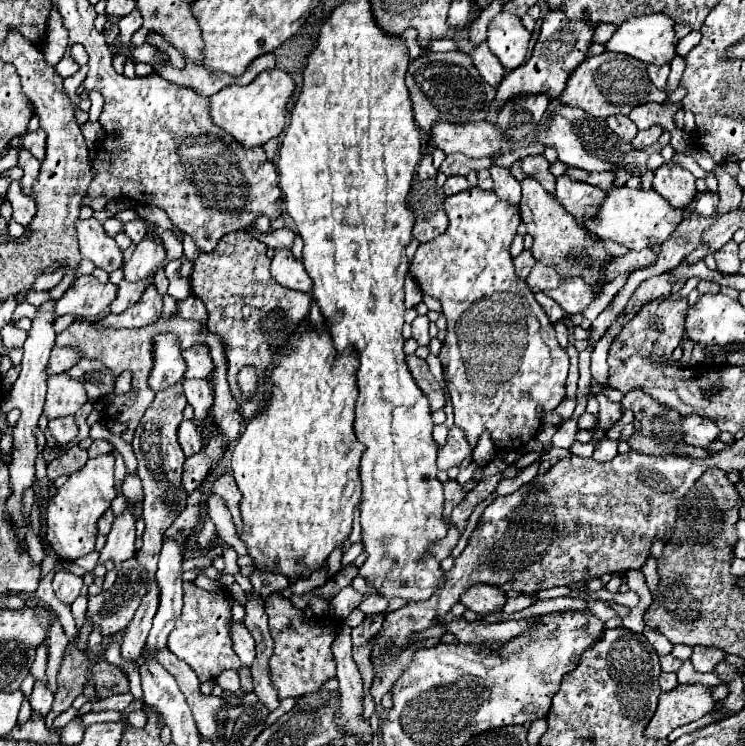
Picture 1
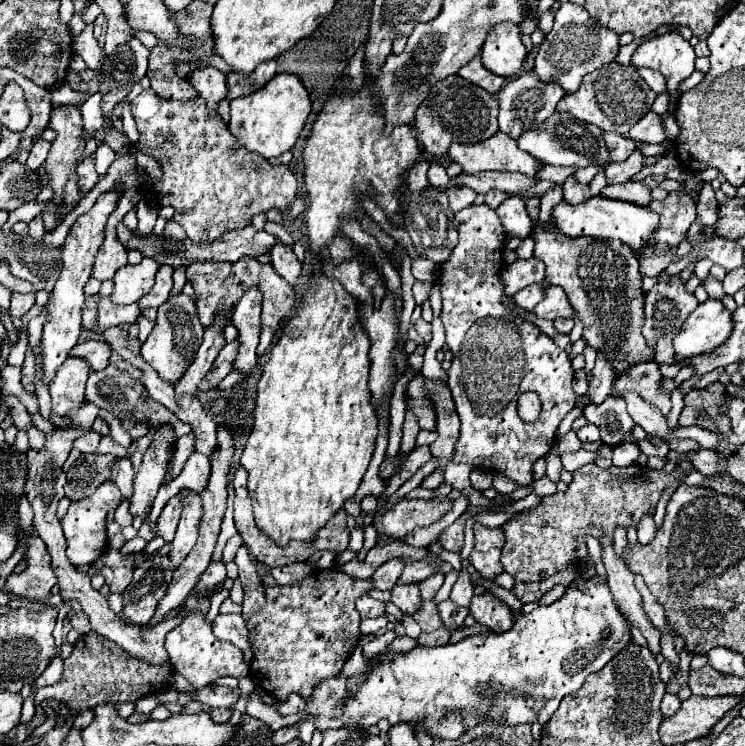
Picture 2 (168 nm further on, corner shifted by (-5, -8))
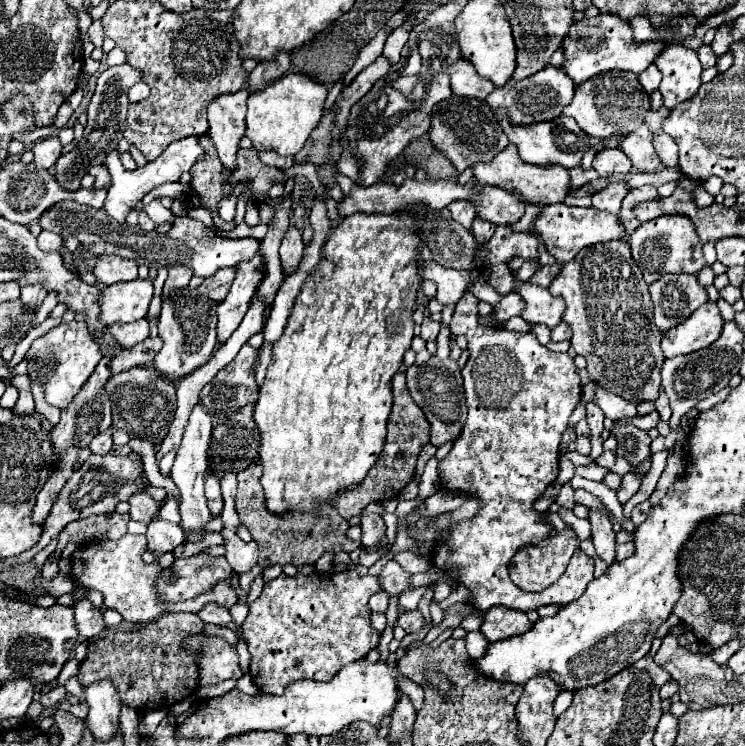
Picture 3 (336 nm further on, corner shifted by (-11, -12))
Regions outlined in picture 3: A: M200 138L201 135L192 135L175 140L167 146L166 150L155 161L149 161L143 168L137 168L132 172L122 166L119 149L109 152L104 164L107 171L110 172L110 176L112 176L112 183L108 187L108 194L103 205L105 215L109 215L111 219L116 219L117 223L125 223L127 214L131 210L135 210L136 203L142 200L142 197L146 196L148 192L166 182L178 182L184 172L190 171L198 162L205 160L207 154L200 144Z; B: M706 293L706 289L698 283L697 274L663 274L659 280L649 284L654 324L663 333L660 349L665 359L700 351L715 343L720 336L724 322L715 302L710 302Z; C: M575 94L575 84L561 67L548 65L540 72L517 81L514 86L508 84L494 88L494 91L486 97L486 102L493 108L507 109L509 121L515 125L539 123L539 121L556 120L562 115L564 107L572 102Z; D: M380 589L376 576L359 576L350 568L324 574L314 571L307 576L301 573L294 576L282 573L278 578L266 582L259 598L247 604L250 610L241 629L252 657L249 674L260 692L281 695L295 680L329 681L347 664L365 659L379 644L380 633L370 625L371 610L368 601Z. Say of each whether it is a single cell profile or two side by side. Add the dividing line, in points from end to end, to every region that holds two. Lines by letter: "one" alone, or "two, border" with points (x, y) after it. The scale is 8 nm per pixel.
A: one
B: two, border (708, 301), (702, 303), (682, 322), (662, 332)
C: one
D: one

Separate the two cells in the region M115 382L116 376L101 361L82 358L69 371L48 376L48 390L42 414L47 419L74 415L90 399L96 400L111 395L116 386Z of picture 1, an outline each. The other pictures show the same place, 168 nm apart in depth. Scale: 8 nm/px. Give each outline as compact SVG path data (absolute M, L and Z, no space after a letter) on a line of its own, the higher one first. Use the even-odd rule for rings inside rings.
M82 358L68 374L84 384L87 397L96 400L112 394L116 376L99 360Z
M68 371L48 376L48 390L43 413L47 419L74 415L83 404L89 402L84 384L68 374Z

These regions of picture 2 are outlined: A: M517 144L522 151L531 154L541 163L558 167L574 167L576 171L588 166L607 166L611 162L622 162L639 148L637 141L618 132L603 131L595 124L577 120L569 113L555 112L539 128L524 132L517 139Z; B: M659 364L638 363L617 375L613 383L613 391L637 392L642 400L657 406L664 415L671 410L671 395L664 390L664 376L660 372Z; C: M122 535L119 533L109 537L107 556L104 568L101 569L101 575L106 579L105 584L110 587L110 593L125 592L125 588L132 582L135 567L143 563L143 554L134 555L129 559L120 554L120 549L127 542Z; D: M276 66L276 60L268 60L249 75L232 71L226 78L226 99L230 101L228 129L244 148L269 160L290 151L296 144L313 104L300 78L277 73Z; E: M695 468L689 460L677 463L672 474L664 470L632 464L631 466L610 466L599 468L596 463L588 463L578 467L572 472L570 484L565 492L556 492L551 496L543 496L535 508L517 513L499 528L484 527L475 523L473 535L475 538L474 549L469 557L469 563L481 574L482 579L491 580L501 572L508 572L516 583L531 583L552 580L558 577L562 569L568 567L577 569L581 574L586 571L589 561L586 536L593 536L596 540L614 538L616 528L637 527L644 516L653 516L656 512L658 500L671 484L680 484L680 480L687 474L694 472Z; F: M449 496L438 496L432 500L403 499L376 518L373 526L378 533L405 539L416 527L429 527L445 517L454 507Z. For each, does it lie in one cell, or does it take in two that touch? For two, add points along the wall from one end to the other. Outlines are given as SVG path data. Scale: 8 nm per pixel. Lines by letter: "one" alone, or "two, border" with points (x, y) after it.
A: two, border (603, 131), (603, 139), (611, 161)
B: one
C: one
D: two, border (276, 72), (256, 91), (236, 97), (230, 101)
E: two, border (500, 527), (504, 535), (504, 542), (500, 551), (500, 565), (503, 571)
F: one

